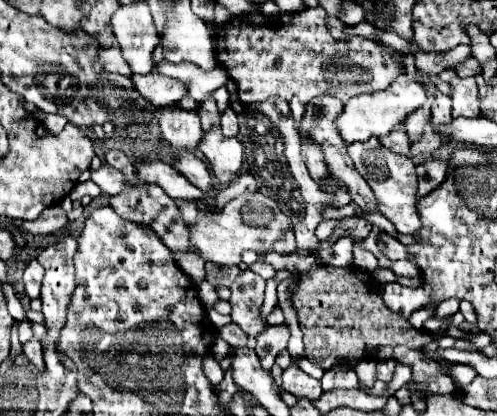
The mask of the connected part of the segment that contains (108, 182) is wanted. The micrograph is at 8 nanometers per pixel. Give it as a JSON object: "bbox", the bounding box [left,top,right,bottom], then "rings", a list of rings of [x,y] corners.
{"bbox":[91,163,127,195],"rings":[[[105,163],[99,169],[91,169],[91,181],[97,183],[101,187],[101,191],[107,195],[117,195],[127,187],[123,173],[119,173],[117,169],[113,169],[111,165],[105,165]]]}

